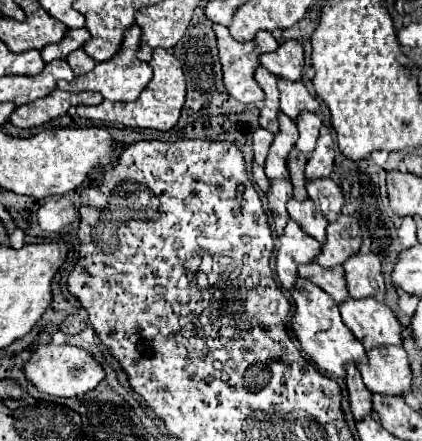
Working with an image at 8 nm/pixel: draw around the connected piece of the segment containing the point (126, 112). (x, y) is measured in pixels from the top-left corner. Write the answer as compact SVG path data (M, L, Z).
M156 49L154 57L150 61L150 67L154 69L154 79L150 85L140 93L136 101L130 103L112 103L112 101L102 101L100 105L94 107L76 107L78 115L84 119L94 119L94 121L106 121L106 123L122 123L126 127L140 127L140 129L158 129L158 131L170 131L182 113L182 107L186 103L186 81L184 81L184 71L182 63L166 49Z

